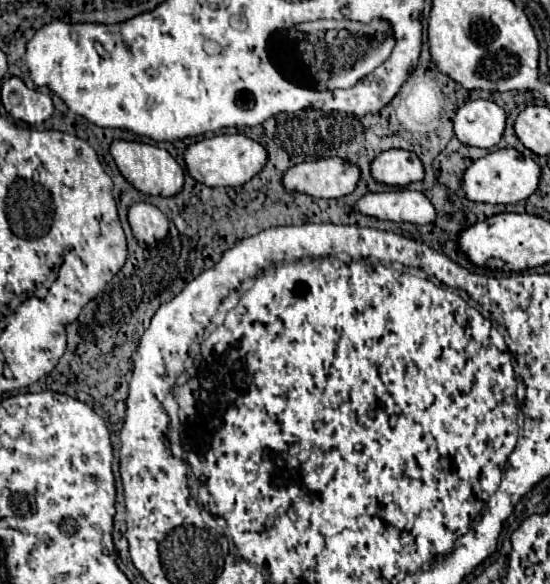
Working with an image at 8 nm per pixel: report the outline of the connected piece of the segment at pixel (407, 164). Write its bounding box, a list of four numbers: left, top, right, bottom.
[371,150,425,186]

